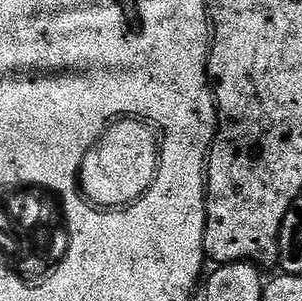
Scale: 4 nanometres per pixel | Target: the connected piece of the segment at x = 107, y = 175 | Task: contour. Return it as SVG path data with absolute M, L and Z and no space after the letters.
M122 113L106 118L104 128L106 133L102 139L84 156L74 194L78 194L82 206L90 206L94 214L129 213L158 183L166 150L166 127L150 115Z

